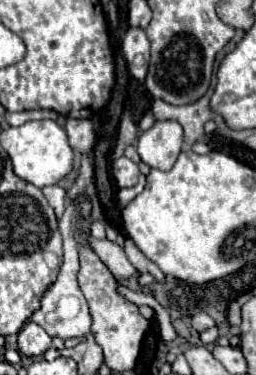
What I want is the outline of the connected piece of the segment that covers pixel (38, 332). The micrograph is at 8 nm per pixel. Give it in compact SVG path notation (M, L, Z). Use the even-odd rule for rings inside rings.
M27 323L19 331L19 353L27 357L43 357L45 351L51 347L51 337L43 327L37 323Z

